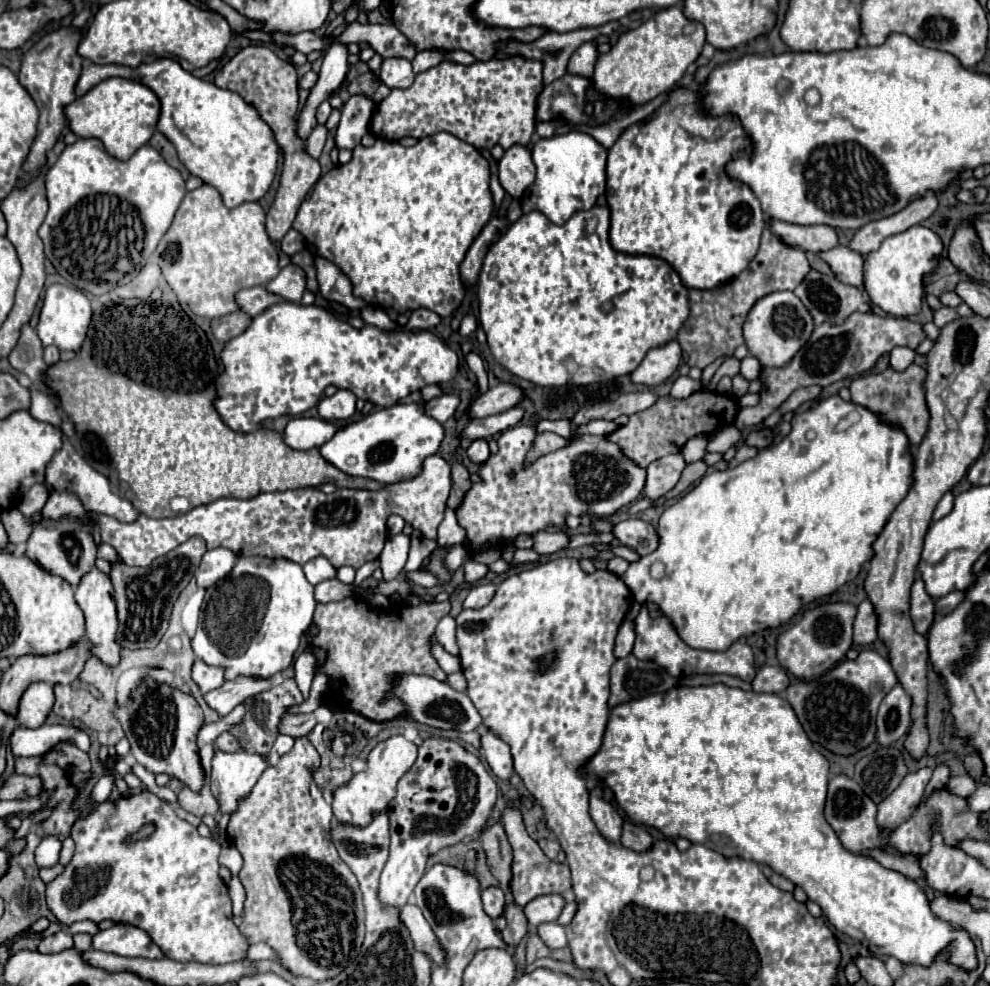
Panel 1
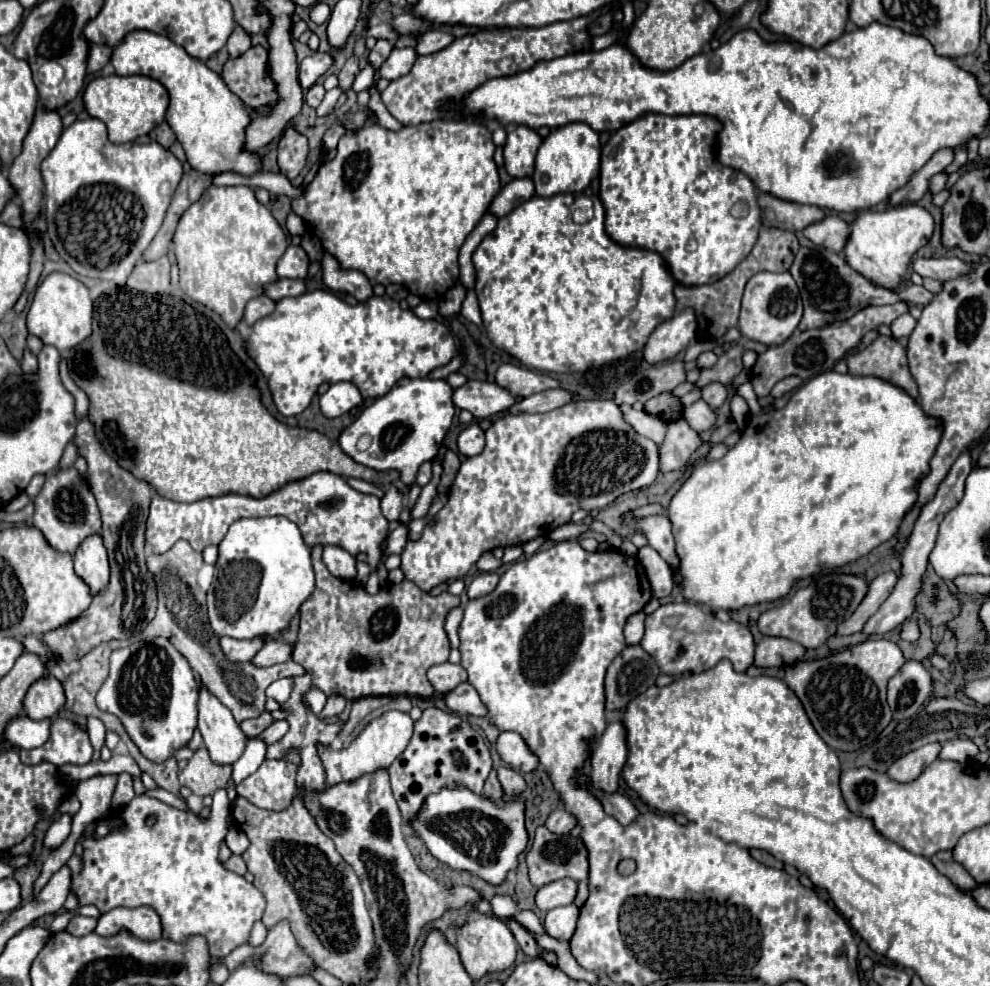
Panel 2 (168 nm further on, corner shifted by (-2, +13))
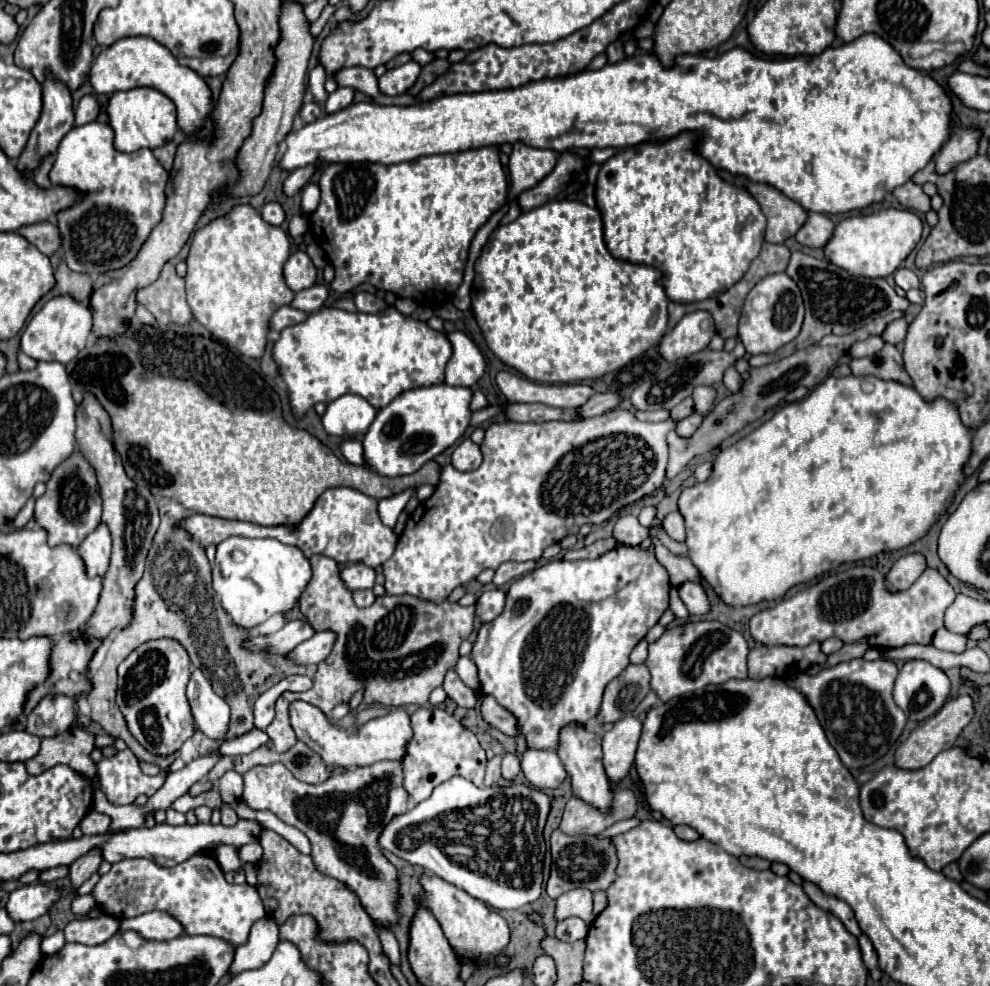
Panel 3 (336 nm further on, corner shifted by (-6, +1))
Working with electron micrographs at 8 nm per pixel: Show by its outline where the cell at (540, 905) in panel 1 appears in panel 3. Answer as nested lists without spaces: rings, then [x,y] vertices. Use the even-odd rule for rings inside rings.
[[[570,890],[566,894],[562,894],[560,898],[556,898],[556,912],[554,918],[556,920],[564,920],[570,916],[578,916],[582,920],[586,920],[588,924],[594,920],[592,914],[592,892],[590,890]]]

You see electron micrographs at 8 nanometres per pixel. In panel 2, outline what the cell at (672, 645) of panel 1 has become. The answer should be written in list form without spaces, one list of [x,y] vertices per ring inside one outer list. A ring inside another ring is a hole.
[[[694,602],[664,604],[646,618],[646,634],[640,646],[652,654],[662,674],[682,676],[684,672],[704,672],[714,668],[720,660],[730,660],[736,672],[748,670],[754,662],[754,640],[746,626],[732,618],[722,618],[706,606]]]

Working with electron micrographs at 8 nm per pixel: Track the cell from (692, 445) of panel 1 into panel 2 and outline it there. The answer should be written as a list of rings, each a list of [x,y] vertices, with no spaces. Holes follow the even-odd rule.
[[[700,398],[696,400],[690,408],[684,410],[684,418],[688,420],[688,424],[696,430],[696,432],[702,432],[702,430],[708,430],[714,426],[714,420],[716,420],[716,414],[710,410],[710,406]]]

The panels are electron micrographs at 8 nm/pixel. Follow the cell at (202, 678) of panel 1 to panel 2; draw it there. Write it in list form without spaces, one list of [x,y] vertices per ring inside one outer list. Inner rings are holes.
[[[220,638],[220,646],[228,660],[232,662],[246,662],[256,656],[256,650],[264,646],[264,638],[252,638],[252,640],[236,640],[236,638]]]

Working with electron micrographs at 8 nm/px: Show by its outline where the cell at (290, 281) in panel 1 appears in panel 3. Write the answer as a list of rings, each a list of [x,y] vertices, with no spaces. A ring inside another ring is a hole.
[[[294,252],[288,262],[284,264],[284,280],[292,292],[306,290],[316,280],[316,268],[306,252]]]

